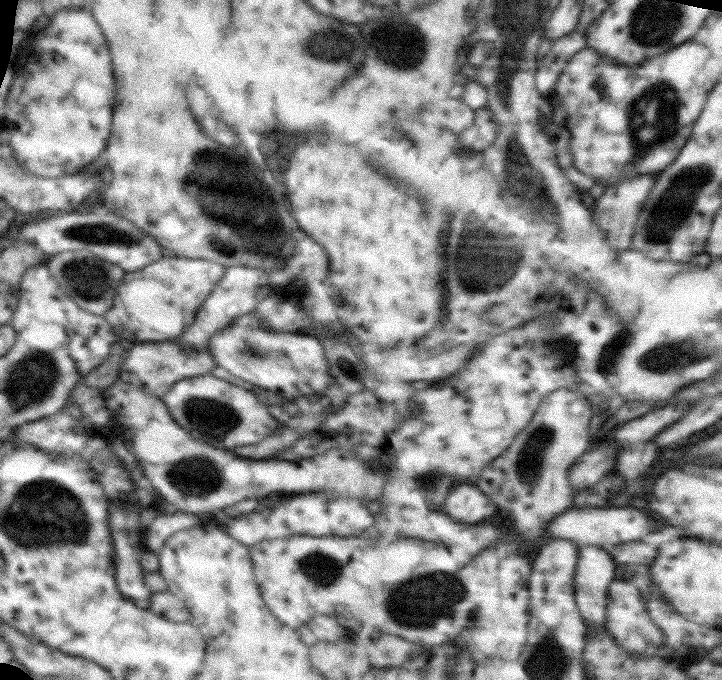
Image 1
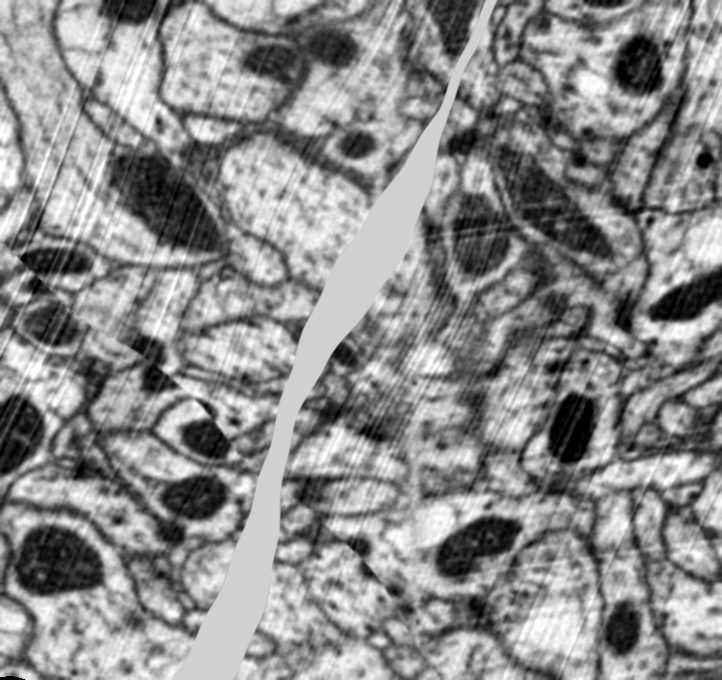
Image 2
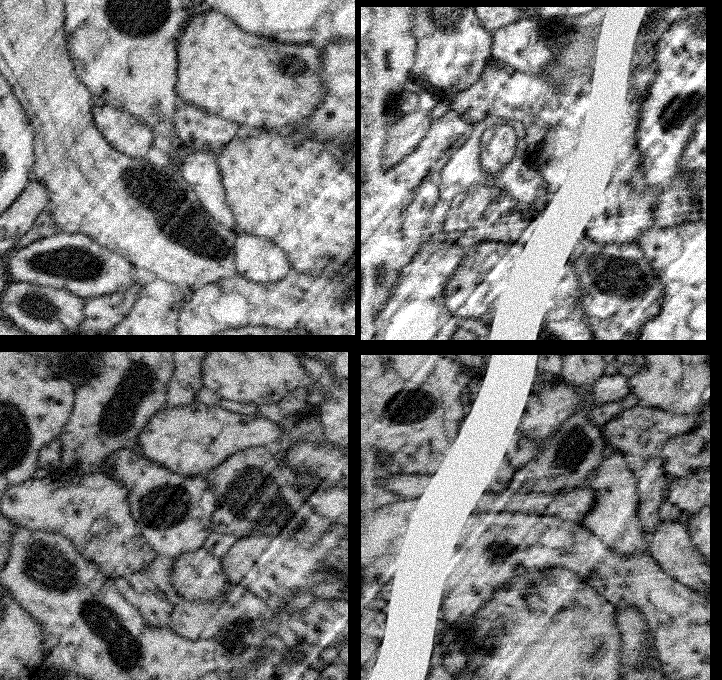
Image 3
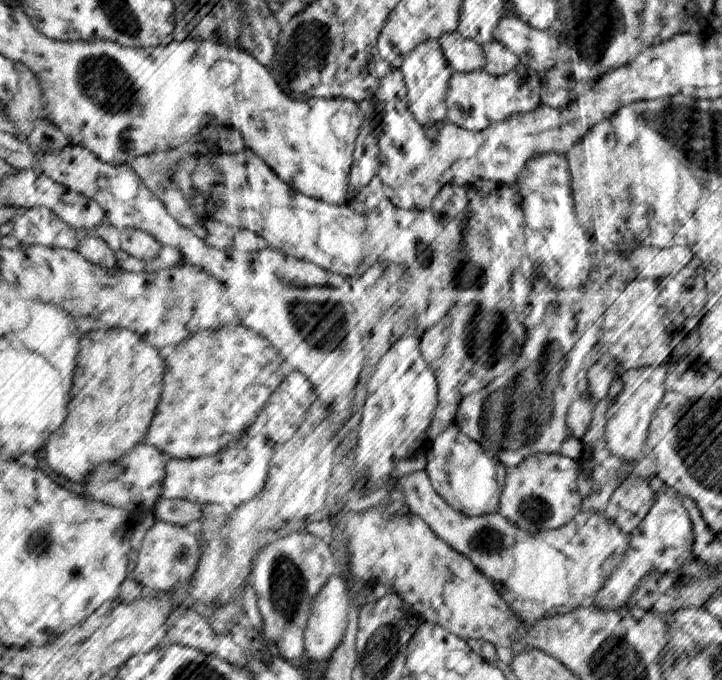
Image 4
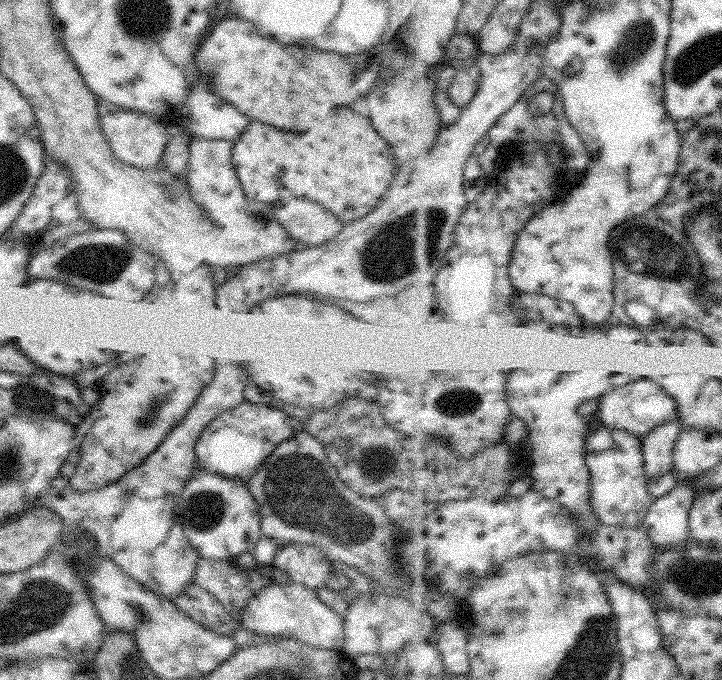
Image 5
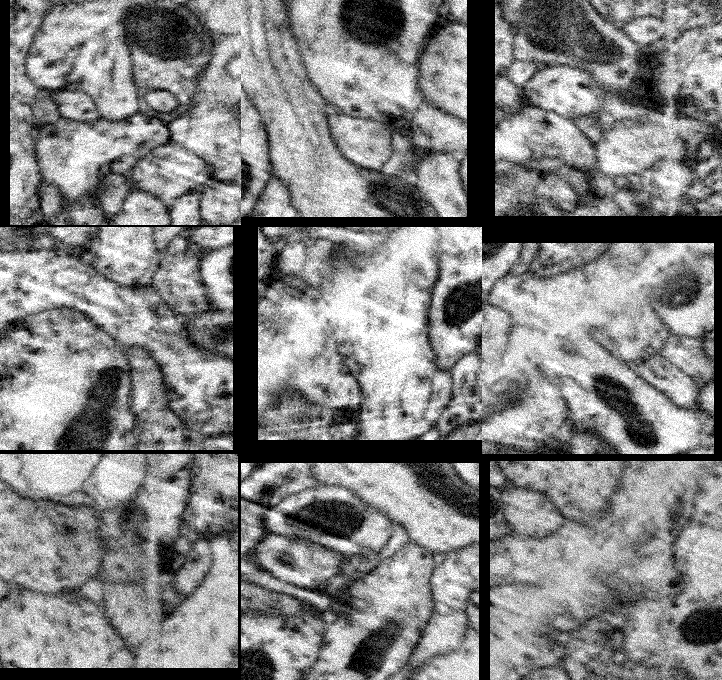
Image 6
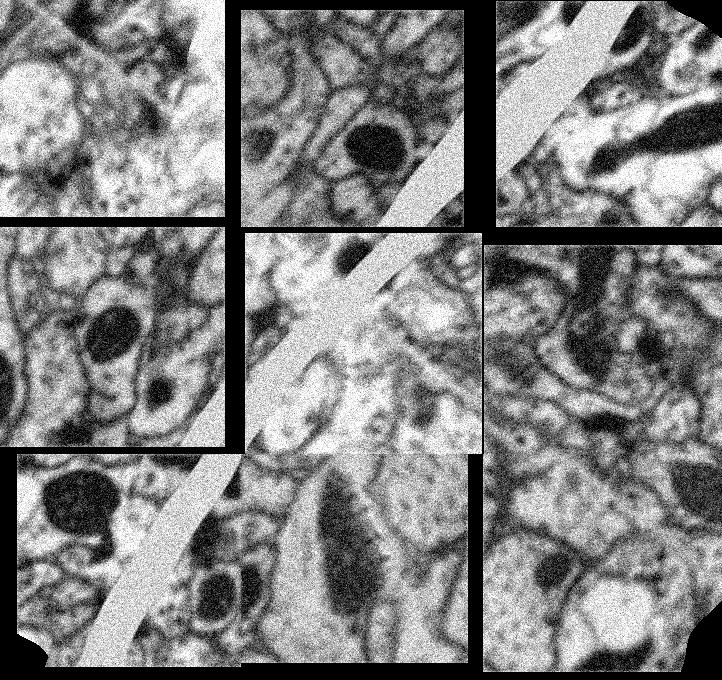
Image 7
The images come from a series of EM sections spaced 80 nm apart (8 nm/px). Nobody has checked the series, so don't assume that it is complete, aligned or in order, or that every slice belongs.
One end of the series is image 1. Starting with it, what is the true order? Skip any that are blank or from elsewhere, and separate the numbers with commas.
1, 2, 7, 3, 6, 5, 4

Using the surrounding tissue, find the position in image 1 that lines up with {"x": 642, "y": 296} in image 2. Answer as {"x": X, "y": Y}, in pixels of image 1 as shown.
{"x": 631, "y": 346}

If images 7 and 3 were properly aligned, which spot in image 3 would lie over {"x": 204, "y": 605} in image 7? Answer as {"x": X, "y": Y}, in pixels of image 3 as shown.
{"x": 24, "y": 315}

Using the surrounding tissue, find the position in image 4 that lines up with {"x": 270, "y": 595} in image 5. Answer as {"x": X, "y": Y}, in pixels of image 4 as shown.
{"x": 612, "y": 444}

